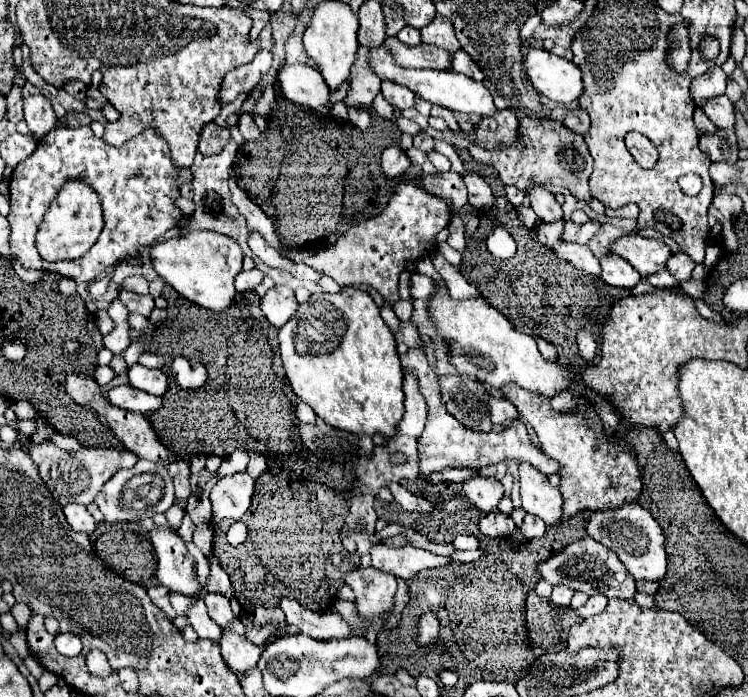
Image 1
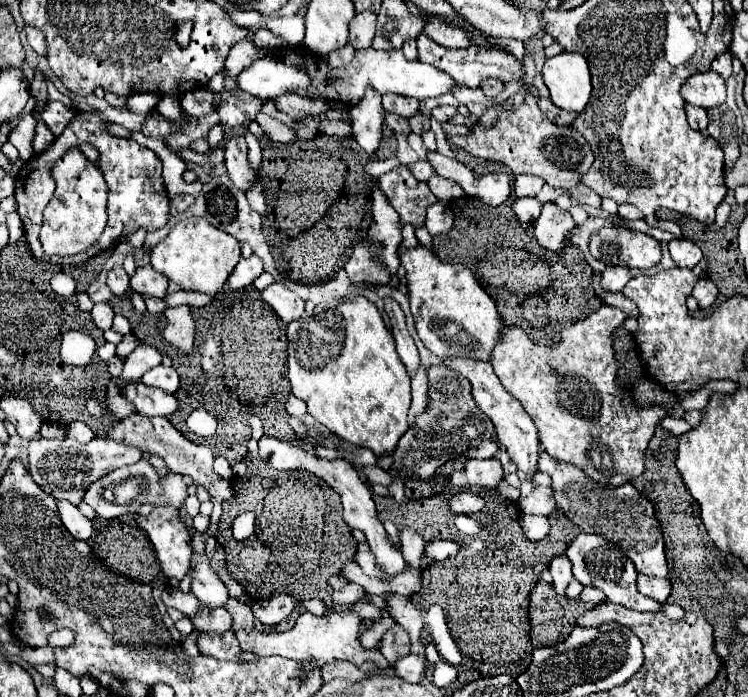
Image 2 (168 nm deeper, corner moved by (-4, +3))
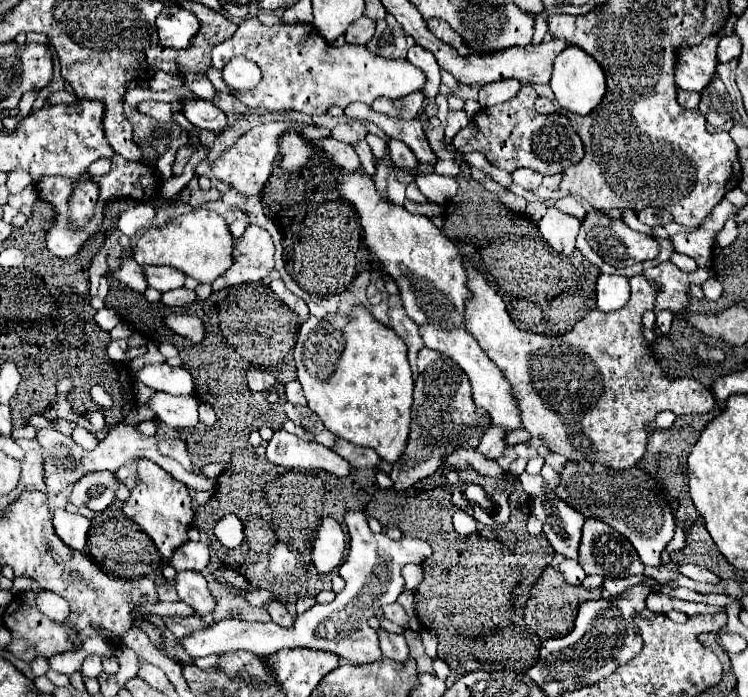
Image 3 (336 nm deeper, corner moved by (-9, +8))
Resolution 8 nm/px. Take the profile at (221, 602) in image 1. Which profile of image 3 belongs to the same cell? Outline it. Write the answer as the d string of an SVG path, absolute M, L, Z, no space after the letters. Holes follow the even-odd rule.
M188 542L186 546L182 546L182 550L174 552L174 558L170 560L170 564L178 570L192 570L202 574L206 570L206 566L210 564L210 548L208 544L200 544L200 542Z

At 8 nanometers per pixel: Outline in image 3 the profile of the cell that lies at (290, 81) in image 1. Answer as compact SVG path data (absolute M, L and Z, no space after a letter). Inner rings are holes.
M232 58L222 70L224 82L234 90L252 90L262 80L262 70L246 58Z

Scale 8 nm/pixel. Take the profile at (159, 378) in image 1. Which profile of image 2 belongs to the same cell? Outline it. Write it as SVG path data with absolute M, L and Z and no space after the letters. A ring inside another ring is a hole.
M157 365L157 367L149 369L141 379L147 387L155 387L165 393L175 393L179 389L179 375L173 367Z

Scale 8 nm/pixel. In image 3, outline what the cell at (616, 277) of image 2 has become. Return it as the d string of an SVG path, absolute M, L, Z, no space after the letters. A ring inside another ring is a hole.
M600 274L596 282L596 300L598 310L614 312L628 302L630 286L628 278L620 274Z

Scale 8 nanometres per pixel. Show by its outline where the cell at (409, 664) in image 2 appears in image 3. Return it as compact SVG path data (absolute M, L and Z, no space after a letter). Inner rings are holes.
M380 628L378 636L380 636L380 648L384 658L396 660L396 662L406 662L410 658L410 648L402 634L388 634Z

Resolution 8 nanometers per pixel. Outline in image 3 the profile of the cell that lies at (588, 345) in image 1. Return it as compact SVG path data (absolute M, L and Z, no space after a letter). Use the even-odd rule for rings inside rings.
M468 260L466 270L470 274L472 288L472 300L466 304L466 330L478 340L482 350L490 356L490 360L502 370L502 374L512 384L522 408L524 430L530 432L532 438L540 438L544 446L552 452L558 452L568 460L586 460L600 462L604 466L614 466L614 470L632 468L646 452L650 422L654 422L658 412L676 410L676 416L706 414L716 406L716 402L712 402L714 396L706 386L690 378L670 380L662 374L662 368L654 360L650 346L642 338L640 322L642 314L654 308L656 290L652 282L642 278L642 274L630 278L630 300L622 310L592 310L590 314L580 318L570 332L542 336L526 332L512 322L502 296L494 288L490 288L486 278L480 272L476 272Z

